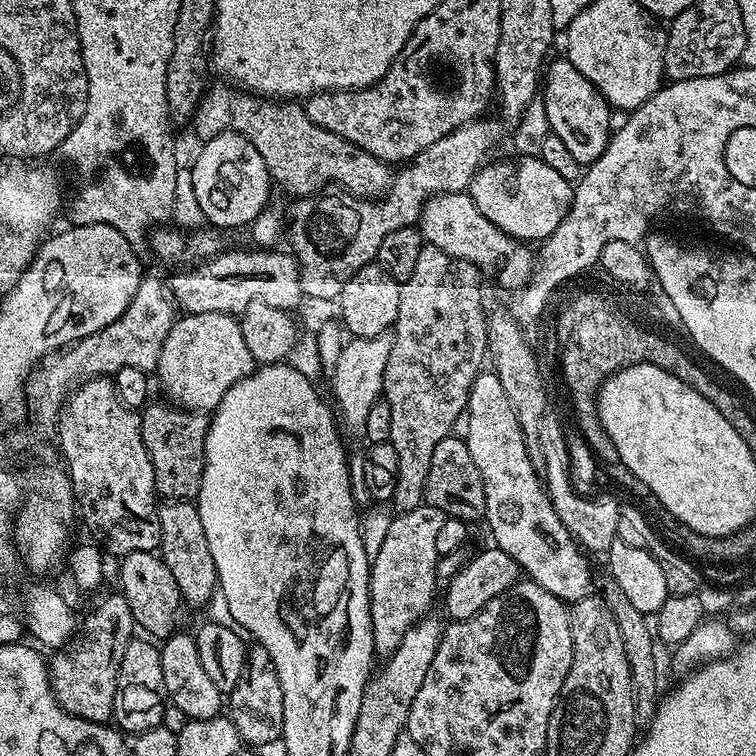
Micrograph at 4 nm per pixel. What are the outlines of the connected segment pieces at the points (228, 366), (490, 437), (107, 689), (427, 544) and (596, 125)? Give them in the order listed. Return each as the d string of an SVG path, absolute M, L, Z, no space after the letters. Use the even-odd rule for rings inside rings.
M227 312L181 315L172 324L166 342L158 354L154 376L160 379L160 388L173 405L187 408L189 412L211 414L222 402L226 390L254 370L250 350L242 338L240 323Z
M477 371L472 393L468 395L466 439L470 458L474 458L478 474L482 474L486 494L483 519L488 520L488 528L492 531L491 543L510 554L510 558L518 562L521 573L542 586L542 590L565 602L581 600L593 591L589 557L576 543L575 536L568 533L562 518L558 518L541 473L528 457L528 447L514 406L510 398L506 398L495 371L487 371Z
M119 594L108 596L88 617L83 617L78 635L53 660L47 661L48 681L62 710L95 724L108 724L114 710L118 666L126 646L134 638L130 602Z
M423 503L409 512L393 515L391 519L382 548L370 560L368 577L372 637L376 652L384 658L391 656L408 631L431 613L428 611L432 608L432 599L438 596L435 574L435 564L440 557L436 549L438 530L442 530L446 517L442 510Z
M567 57L549 61L542 82L542 99L549 131L562 139L566 150L581 166L594 163L602 154L612 133L611 105L584 74L574 69Z

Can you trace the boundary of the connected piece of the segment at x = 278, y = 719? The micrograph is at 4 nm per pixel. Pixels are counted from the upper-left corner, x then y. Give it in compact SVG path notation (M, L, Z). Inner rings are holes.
M259 646L247 649L242 678L226 700L227 715L234 722L241 741L248 744L272 744L284 735L284 711L282 710L282 686L278 682L278 670L270 662L270 654Z

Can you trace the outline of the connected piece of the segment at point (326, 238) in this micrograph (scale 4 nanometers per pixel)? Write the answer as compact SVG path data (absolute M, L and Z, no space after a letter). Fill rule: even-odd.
M488 119L472 120L469 124L463 124L450 134L438 138L438 142L426 146L426 150L413 156L401 167L404 168L401 172L397 171L393 175L392 187L383 198L354 196L347 190L324 190L314 196L293 199L292 209L286 212L286 244L288 240L287 247L291 255L295 256L296 265L300 268L301 293L310 298L339 298L342 294L342 286L350 282L352 275L362 270L362 266L376 260L378 246L382 246L382 238L386 238L386 234L413 227L419 221L424 203L430 197L438 196L441 192L465 191L472 179L476 177L476 173L489 159L488 151L500 140L499 126Z

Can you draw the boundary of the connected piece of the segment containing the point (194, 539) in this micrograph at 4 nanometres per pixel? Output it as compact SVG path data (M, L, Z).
M169 500L161 503L160 547L158 555L166 562L174 582L178 582L181 601L192 608L203 609L212 601L218 590L214 558L210 558L210 546L206 542L206 530L202 530L202 518L192 500Z

